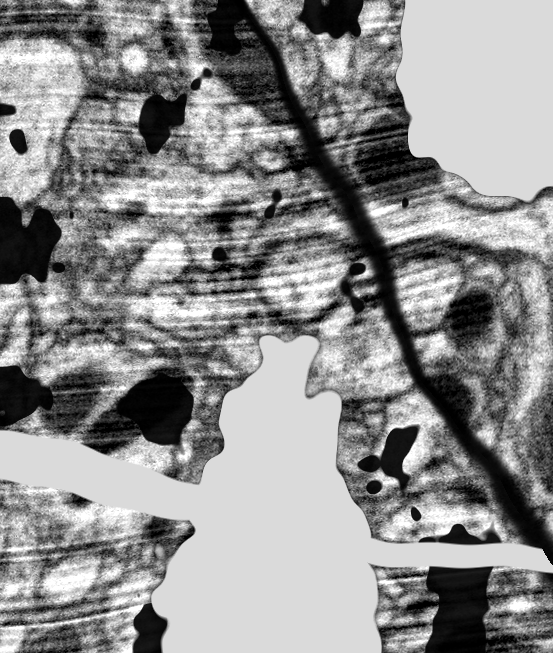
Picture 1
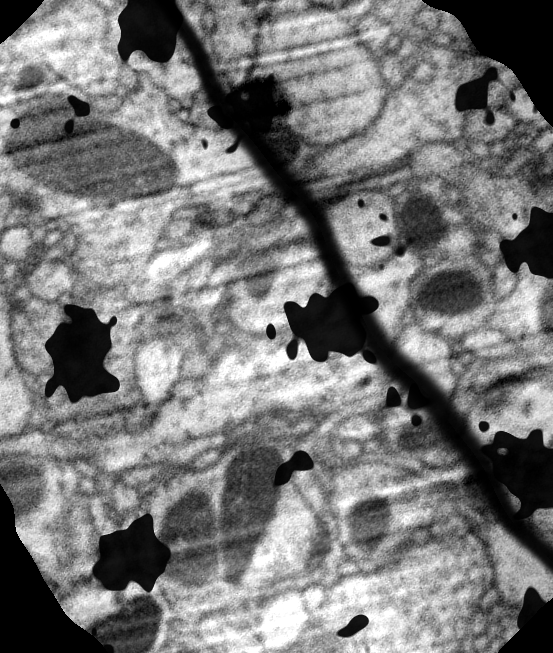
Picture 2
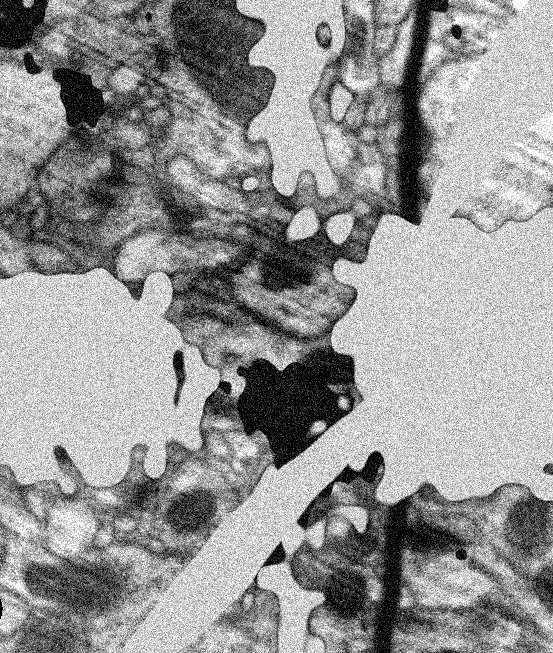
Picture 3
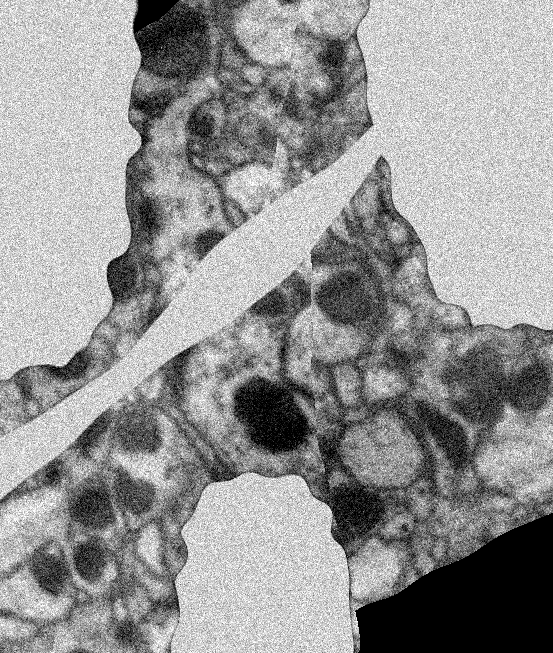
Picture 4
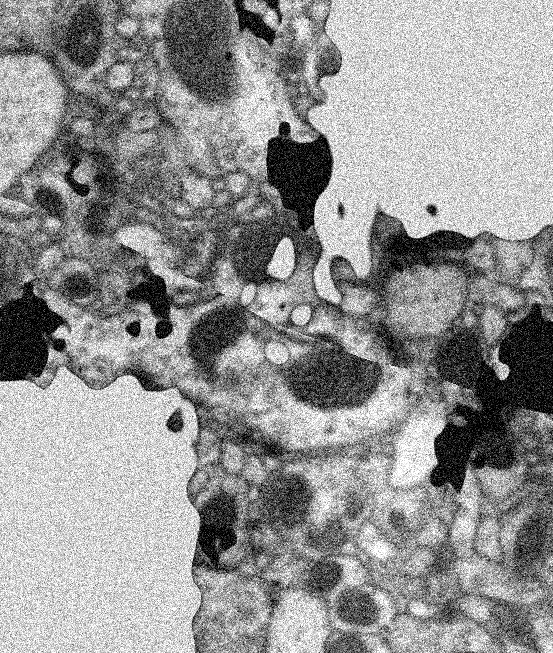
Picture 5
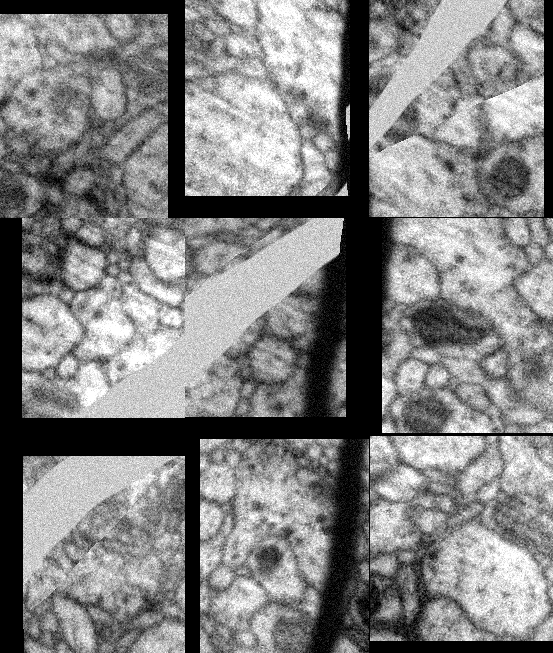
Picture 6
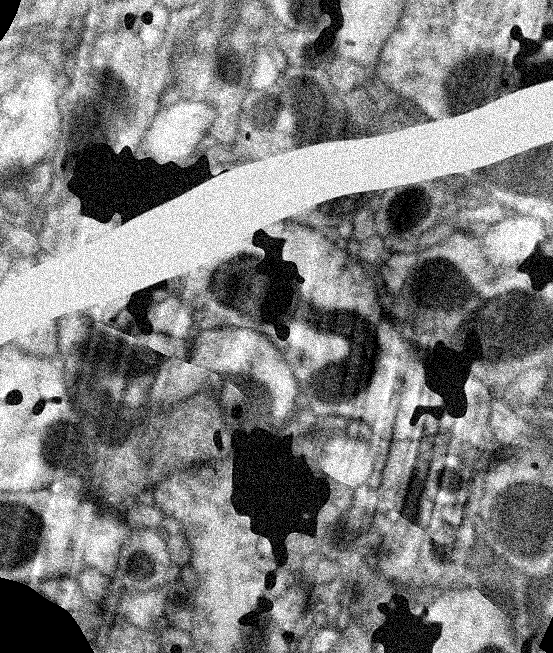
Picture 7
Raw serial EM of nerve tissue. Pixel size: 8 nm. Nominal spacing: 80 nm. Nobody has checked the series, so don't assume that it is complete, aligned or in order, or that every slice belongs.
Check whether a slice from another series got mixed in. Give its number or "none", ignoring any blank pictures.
6

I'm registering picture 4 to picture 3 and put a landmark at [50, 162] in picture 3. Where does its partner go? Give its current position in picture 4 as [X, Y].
[300, 35]

